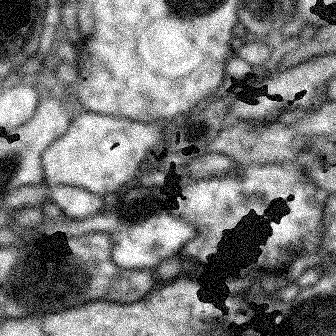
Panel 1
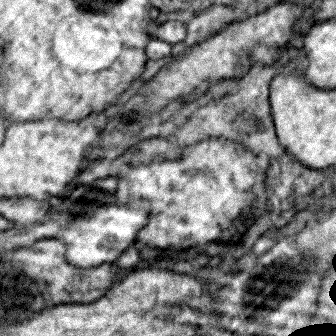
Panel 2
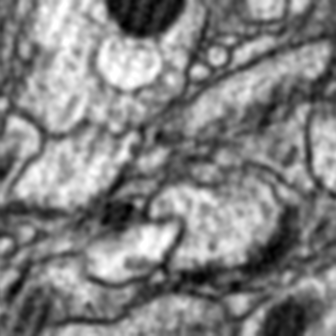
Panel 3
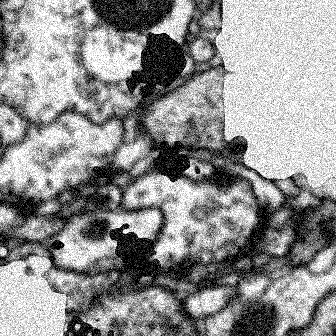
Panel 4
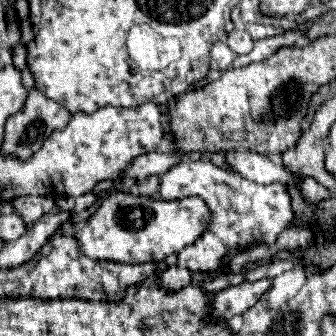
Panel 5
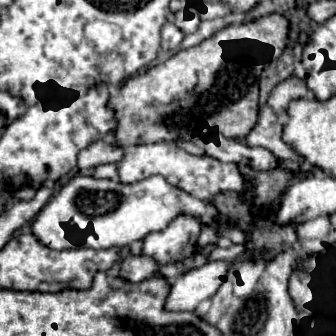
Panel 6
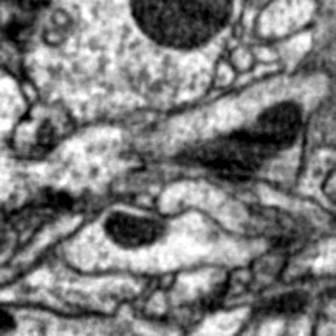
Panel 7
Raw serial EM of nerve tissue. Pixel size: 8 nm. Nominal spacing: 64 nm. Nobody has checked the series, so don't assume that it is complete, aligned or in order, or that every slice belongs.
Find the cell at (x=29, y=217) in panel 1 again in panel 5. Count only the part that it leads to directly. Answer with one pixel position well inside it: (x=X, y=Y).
(x=10, y=228)

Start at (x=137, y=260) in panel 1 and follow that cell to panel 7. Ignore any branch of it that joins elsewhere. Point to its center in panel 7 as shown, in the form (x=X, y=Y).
(x=123, y=237)

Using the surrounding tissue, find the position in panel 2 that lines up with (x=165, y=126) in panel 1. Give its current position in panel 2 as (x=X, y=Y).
(x=97, y=120)

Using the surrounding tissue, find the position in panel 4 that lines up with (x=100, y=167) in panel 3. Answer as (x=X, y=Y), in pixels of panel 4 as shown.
(x=79, y=157)

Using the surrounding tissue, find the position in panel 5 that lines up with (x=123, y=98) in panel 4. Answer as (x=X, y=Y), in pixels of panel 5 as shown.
(x=163, y=90)

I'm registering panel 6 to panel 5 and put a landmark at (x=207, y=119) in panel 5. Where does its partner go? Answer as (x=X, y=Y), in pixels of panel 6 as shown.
(x=161, y=101)

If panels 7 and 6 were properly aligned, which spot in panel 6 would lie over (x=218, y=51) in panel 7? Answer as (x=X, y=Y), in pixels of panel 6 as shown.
(x=162, y=13)

